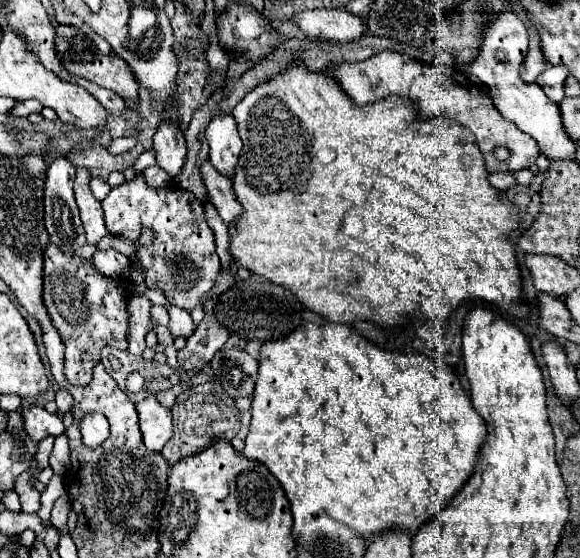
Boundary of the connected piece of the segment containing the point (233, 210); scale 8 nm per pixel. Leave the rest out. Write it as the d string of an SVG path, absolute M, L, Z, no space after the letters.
M210 159L202 161L202 179L208 187L208 199L216 205L226 225L230 225L242 213L242 207L238 205L232 189L232 179L214 171L214 165L210 165Z

